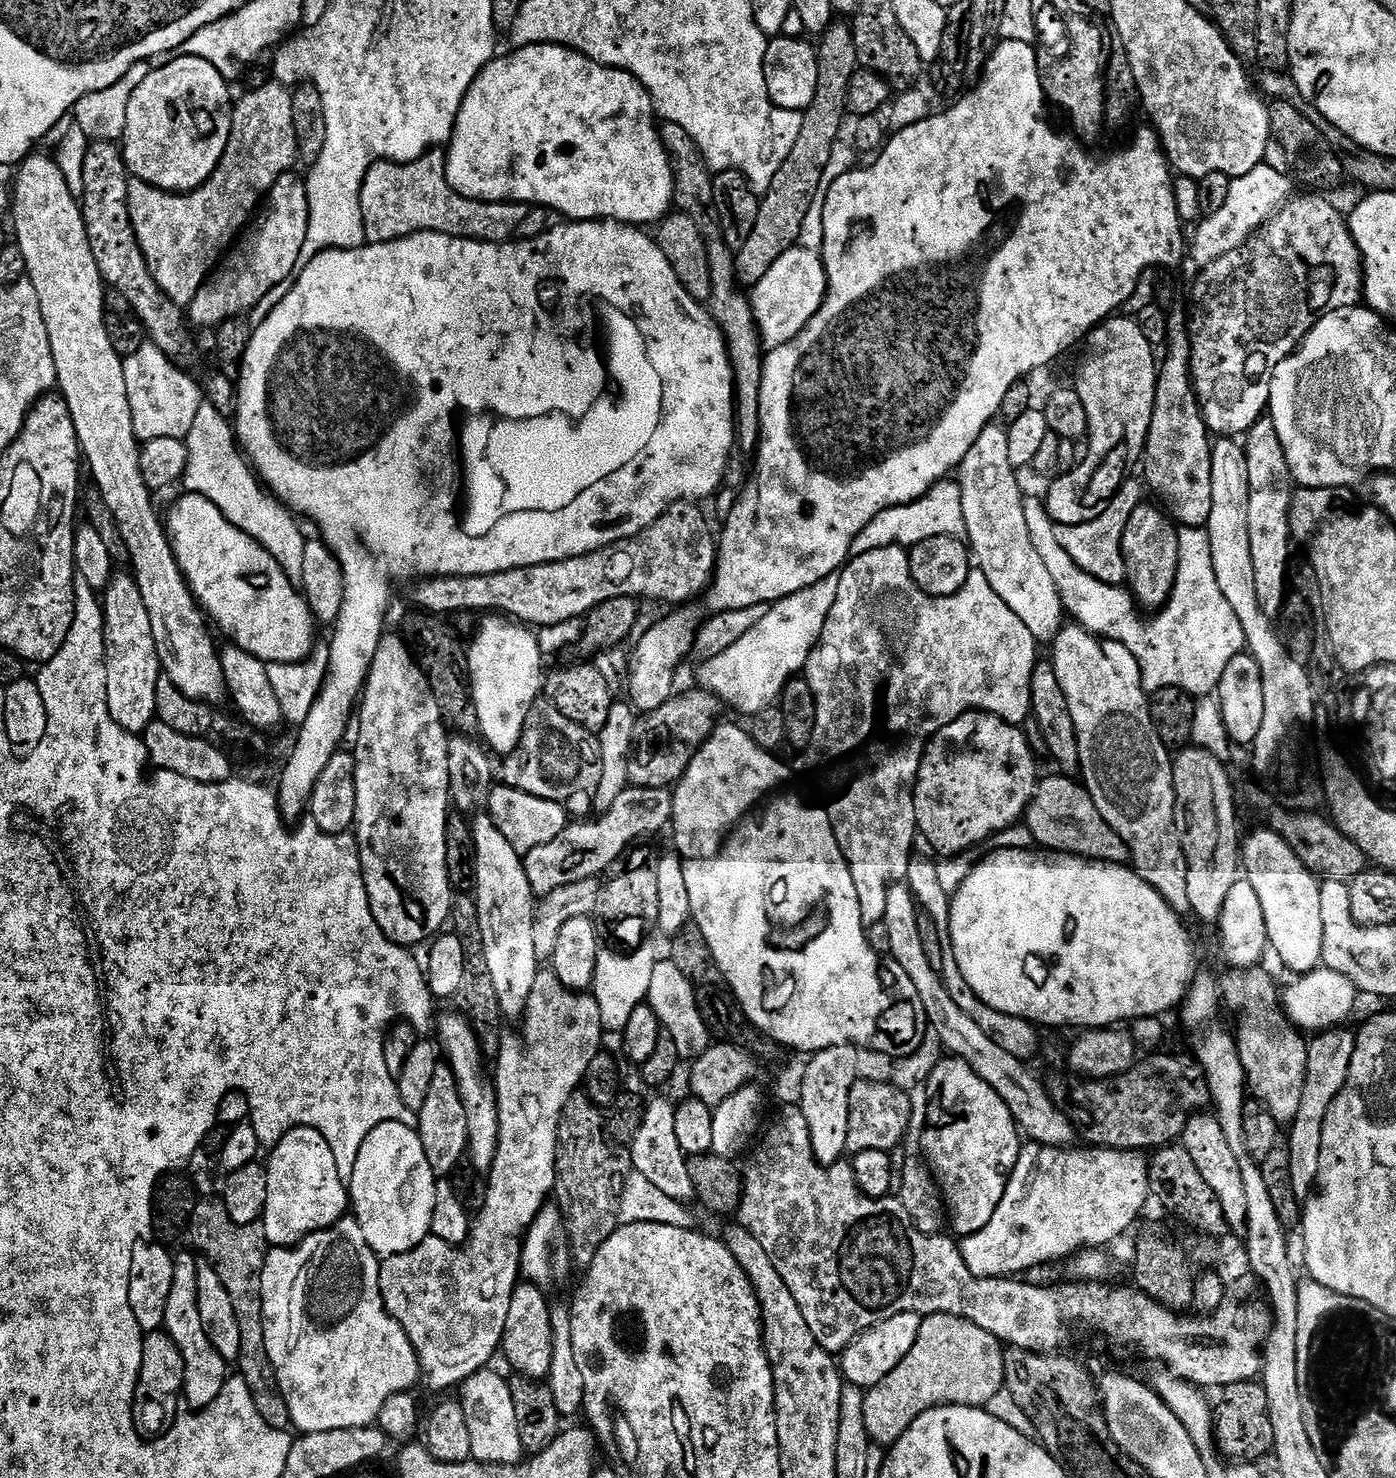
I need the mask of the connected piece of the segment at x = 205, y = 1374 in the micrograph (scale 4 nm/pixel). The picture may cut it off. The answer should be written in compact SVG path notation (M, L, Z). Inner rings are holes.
M191 1251L176 1252L174 1259L174 1286L170 1286L170 1302L166 1302L166 1318L163 1331L178 1346L184 1359L184 1386L182 1396L188 1399L189 1409L199 1410L210 1406L222 1394L222 1386L230 1375L229 1361L214 1350L206 1330L202 1326L202 1314L198 1314L197 1257Z

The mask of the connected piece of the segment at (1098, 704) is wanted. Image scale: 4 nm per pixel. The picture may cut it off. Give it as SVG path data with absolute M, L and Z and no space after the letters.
M1075 622L1061 628L1050 645L1050 651L1050 663L1054 666L1054 674L1058 674L1062 694L1066 694L1066 703L1074 718L1074 730L1078 734L1082 783L1088 789L1090 798L1094 798L1098 814L1102 814L1118 838L1126 842L1130 864L1136 873L1147 884L1154 886L1154 890L1162 894L1175 912L1191 913L1190 897L1186 891L1186 858L1176 833L1176 795L1172 773L1174 756L1162 738L1158 738L1158 730L1148 709L1150 696L1140 683L1140 667L1134 654L1118 642L1092 635Z

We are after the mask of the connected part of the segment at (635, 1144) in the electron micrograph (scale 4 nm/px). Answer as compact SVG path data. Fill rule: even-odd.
M656 1098L645 1105L643 1122L636 1131L630 1145L633 1169L649 1179L662 1194L686 1204L695 1199L693 1183L690 1179L687 1156L675 1137L675 1105L664 1098Z

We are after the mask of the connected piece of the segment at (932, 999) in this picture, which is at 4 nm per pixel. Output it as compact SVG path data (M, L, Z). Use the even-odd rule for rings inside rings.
M893 882L886 894L886 914L883 924L890 930L890 950L888 956L906 970L910 982L914 982L914 990L918 990L918 998L922 998L924 1016L927 1018L931 1031L945 1049L948 1048L953 1057L964 1060L982 1078L982 1082L989 1084L1006 1102L1012 1117L1016 1119L1016 1126L1021 1133L1033 1144L1045 1144L1051 1148L1066 1148L1075 1145L1078 1133L1075 1126L1064 1112L1056 1107L1056 1103L1048 1096L1048 1089L1032 1077L1029 1065L1019 1060L1014 1054L1006 1054L1002 1046L996 1045L962 1010L958 1010L954 998L946 994L946 986L940 978L940 973L930 966L930 958L926 958L926 949L922 947L922 934L918 934L922 912L918 907L916 896L907 883Z

